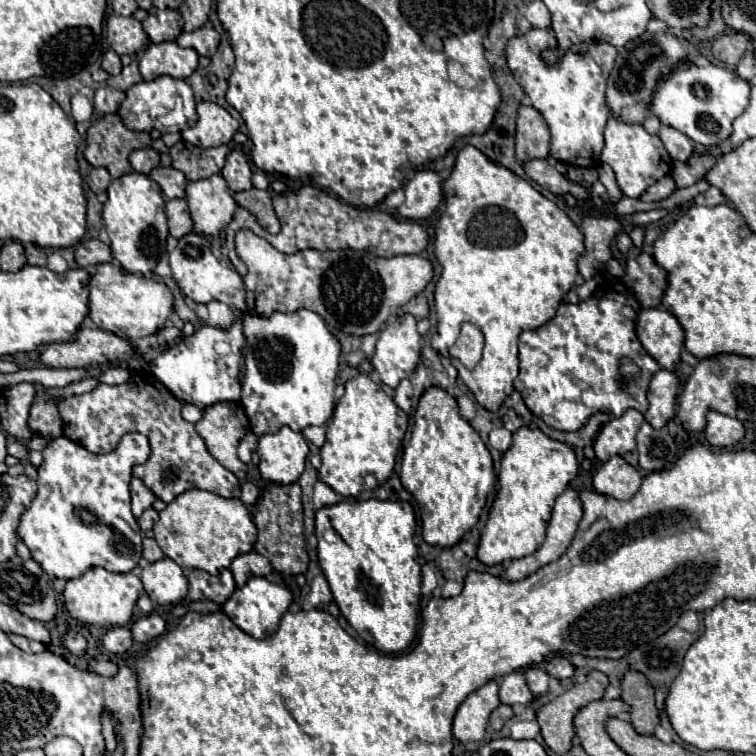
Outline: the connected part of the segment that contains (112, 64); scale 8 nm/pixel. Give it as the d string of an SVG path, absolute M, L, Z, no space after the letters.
M110 48L106 54L104 54L104 60L102 60L102 68L108 72L108 74L120 74L122 70L122 64L120 64L120 56Z

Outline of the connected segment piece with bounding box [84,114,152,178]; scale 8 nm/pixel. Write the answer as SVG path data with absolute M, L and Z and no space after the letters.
M106 114L100 120L96 120L90 128L88 128L88 138L86 138L86 150L84 150L84 158L92 164L92 166L102 166L108 168L112 178L120 178L124 174L130 172L130 164L128 164L128 154L132 150L140 150L140 148L150 148L152 146L152 138L148 132L132 132L128 130L118 114Z

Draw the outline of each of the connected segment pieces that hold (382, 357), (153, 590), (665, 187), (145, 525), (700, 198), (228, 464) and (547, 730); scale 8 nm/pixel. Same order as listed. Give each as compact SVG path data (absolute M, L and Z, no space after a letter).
M402 314L380 330L376 352L370 362L380 380L386 386L396 388L400 380L412 376L418 360L420 334L416 330L416 320L410 314Z
M162 558L144 568L142 584L150 600L160 606L176 604L184 600L188 592L188 580L182 568L170 558Z
M669 174L650 186L639 199L644 202L659 202L667 198L675 189L675 181Z
M148 508L148 510L138 518L138 524L140 524L142 532L146 532L146 530L150 530L150 528L156 524L156 520L158 520L158 512L156 512L154 508Z
M710 186L704 194L698 194L694 198L694 204L702 204L702 206L716 206L716 204L724 204L726 198L722 196L722 192L714 186Z
M218 402L214 406L208 406L202 420L196 422L196 430L206 440L208 452L240 482L244 482L248 466L238 458L236 448L242 436L250 430L250 424L242 404Z
M592 670L588 672L584 684L574 684L570 690L556 696L536 712L542 738L550 750L556 754L566 754L570 750L574 738L574 714L588 702L600 700L606 686L608 678L602 672Z

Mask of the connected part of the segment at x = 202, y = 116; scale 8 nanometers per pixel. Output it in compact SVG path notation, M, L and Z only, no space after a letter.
M198 102L196 112L196 124L182 132L182 138L194 146L222 146L228 144L232 136L238 132L238 120L234 120L222 106L214 102Z

